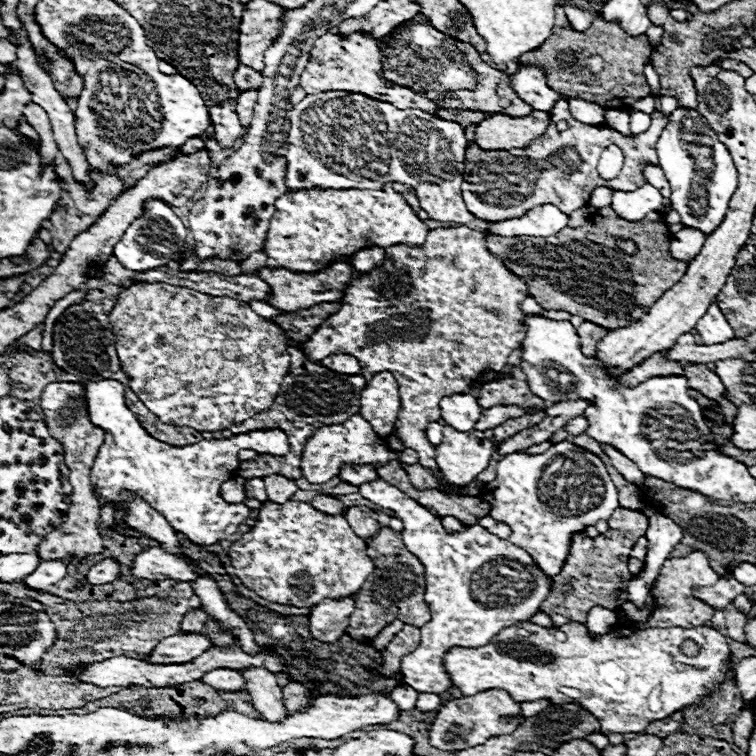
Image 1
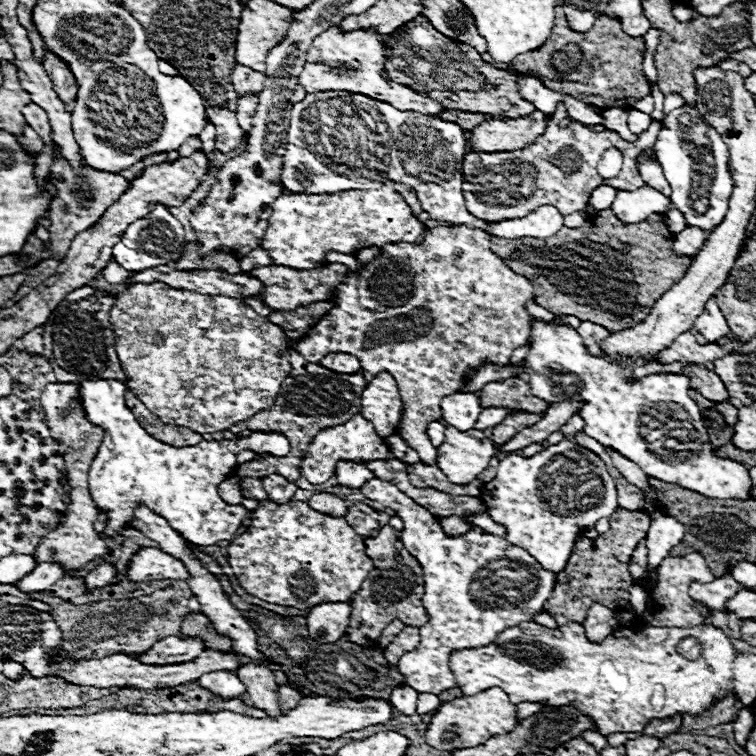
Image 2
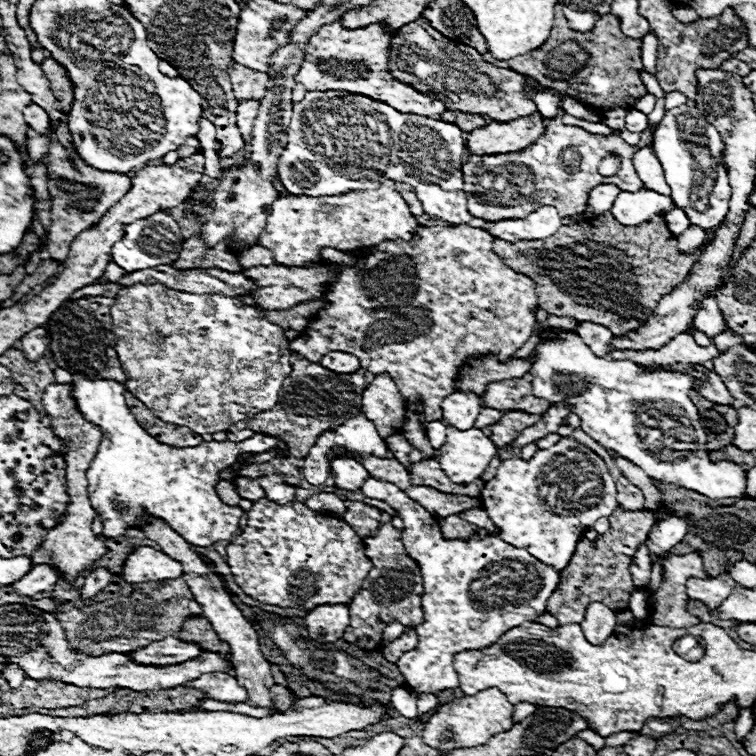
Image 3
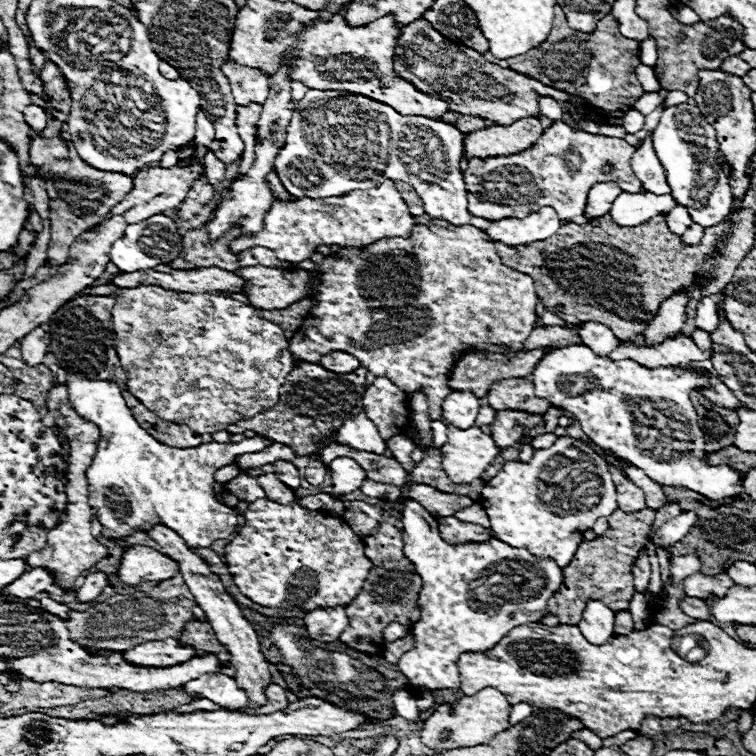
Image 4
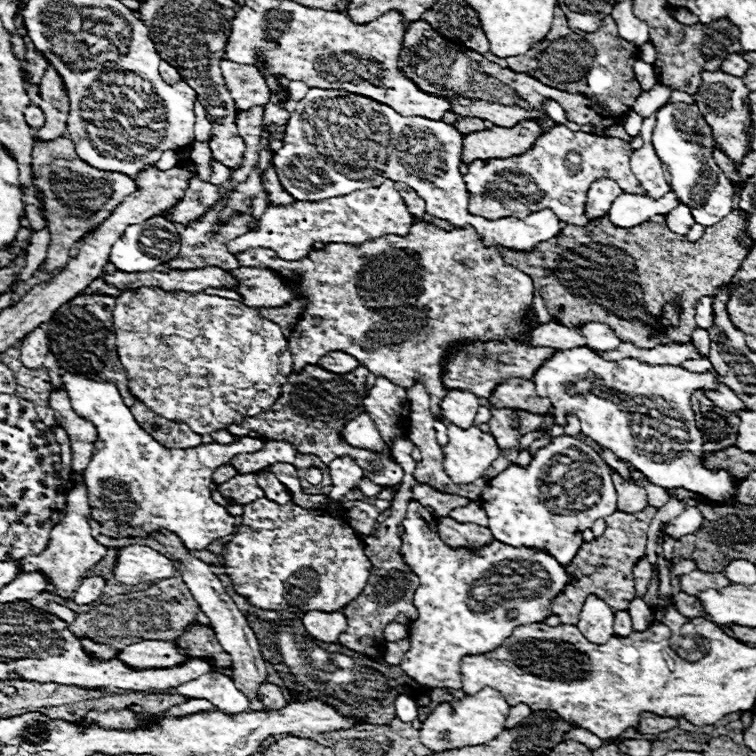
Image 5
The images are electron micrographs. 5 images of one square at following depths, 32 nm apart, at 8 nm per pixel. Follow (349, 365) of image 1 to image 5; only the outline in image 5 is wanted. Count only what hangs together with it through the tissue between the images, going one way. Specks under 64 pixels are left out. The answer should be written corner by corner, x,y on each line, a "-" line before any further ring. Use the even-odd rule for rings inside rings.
344,352
326,354
324,358
320,358
318,364
320,364
324,370
334,372
334,374
348,374
348,372
352,372
354,368
360,366
360,364
356,362
356,358
352,358
350,354
344,354

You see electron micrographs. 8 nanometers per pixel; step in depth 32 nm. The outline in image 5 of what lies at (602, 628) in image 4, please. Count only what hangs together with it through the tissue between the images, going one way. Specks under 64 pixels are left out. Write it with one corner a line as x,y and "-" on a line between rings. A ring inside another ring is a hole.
588,596
576,626
592,644
604,644
614,636
614,610
604,600

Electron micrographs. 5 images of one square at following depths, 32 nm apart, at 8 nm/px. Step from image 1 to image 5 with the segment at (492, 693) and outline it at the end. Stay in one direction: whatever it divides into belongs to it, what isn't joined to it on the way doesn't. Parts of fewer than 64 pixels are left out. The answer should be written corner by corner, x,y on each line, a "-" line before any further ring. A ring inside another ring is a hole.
484,688
474,696
464,696
454,702
444,702
434,708
434,712
422,722
420,730
420,742
430,748
432,752
444,752
452,748
464,748
464,746
478,746
488,744
492,738
496,738
504,730
504,722
508,718
508,702
498,690

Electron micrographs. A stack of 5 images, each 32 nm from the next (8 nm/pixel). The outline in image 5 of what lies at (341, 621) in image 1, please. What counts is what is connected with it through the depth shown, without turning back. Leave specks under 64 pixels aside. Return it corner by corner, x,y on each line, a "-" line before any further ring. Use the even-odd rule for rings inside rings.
312,610
312,612
304,614
302,624
314,640
330,644
330,642
336,642
338,636
346,630
348,620
344,618
342,610
334,610
334,612

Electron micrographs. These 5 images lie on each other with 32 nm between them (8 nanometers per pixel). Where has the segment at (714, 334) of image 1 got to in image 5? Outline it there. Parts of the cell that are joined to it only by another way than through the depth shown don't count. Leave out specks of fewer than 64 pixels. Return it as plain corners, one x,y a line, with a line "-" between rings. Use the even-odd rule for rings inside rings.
702,296
696,304
696,324
704,330
708,330
714,324
714,310
712,310
712,298

